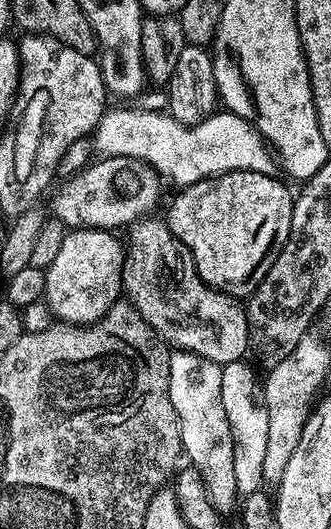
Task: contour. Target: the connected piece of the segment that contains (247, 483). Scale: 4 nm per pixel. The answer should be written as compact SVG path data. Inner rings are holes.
M245 360L233 361L222 368L221 399L232 432L236 487L239 498L257 494L264 485L263 467L268 443L268 409L264 403L265 384Z

